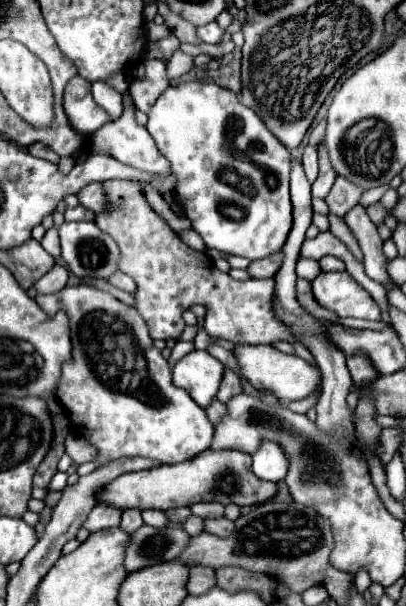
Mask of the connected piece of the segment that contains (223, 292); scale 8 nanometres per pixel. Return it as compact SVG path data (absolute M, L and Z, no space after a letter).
M108 180L104 182L104 190L108 196L108 202L112 206L110 214L98 214L96 224L102 232L110 234L118 248L120 248L120 258L118 258L118 270L132 276L138 290L136 290L136 310L140 316L146 320L150 338L152 340L168 340L168 338L180 338L184 330L184 310L190 308L192 304L202 304L206 306L206 332L214 338L224 338L234 344L244 342L244 344L270 344L278 340L286 342L296 342L296 338L290 334L286 326L282 326L274 314L272 314L272 296L274 296L274 280L264 278L264 280L234 280L232 276L220 272L208 254L196 252L190 246L186 246L178 234L146 204L144 194L140 186L132 180Z

